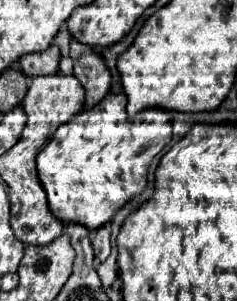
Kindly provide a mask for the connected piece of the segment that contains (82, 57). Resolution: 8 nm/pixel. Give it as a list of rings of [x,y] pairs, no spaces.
[[[78,39],[70,41],[70,57],[74,59],[74,75],[86,89],[86,105],[96,105],[110,89],[110,71],[104,57]]]

